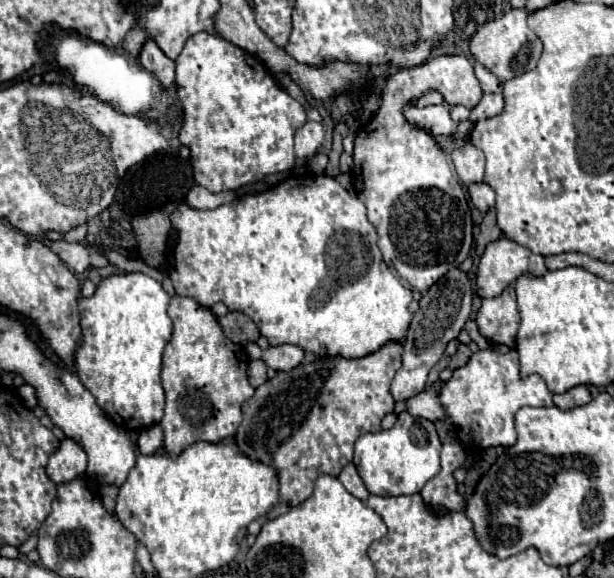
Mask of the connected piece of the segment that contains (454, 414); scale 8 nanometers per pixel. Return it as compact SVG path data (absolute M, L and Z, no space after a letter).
M479 350L475 352L469 362L453 372L447 382L433 382L431 390L425 388L417 396L407 400L407 412L417 418L425 418L431 422L443 420L457 428L457 438L463 448L491 448L491 446L513 446L517 440L515 434L515 412L523 406L549 406L553 404L551 392L545 386L545 380L539 374L521 376L519 372L519 354L517 350L509 350L507 354L497 354L495 350Z

